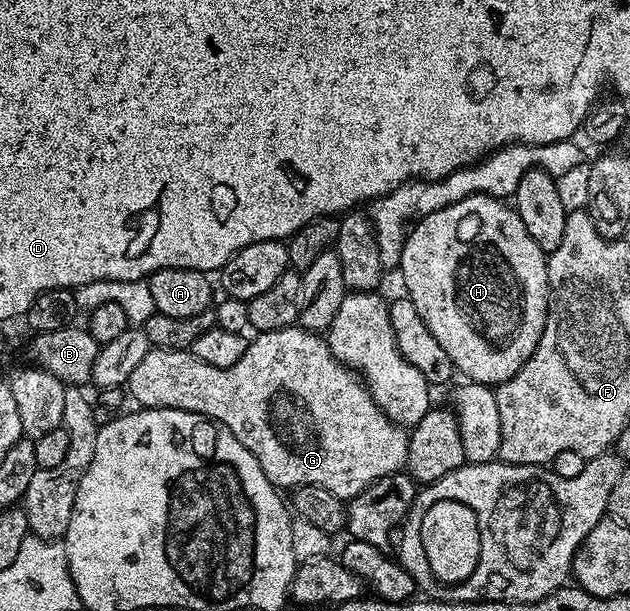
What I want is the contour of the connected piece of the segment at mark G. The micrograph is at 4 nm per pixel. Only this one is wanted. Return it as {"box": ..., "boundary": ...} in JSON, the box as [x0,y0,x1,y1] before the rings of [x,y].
{"box":[125,325,409,501],"boundary":[[[295,325],[253,337],[247,342],[244,357],[228,369],[204,365],[189,351],[153,348],[136,365],[125,390],[139,408],[184,409],[221,423],[257,457],[268,481],[279,489],[320,485],[338,499],[349,501],[378,479],[399,474],[405,468],[409,434],[379,409],[365,383],[330,352],[321,334]]]}

